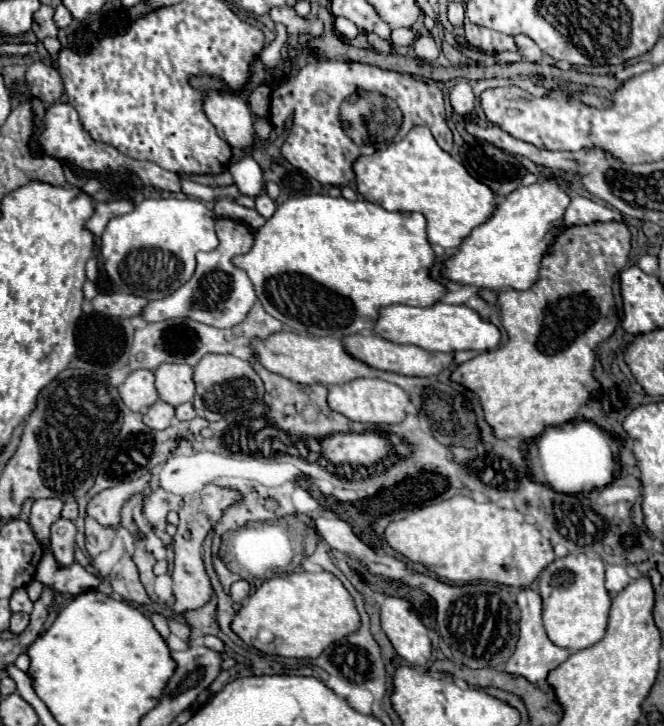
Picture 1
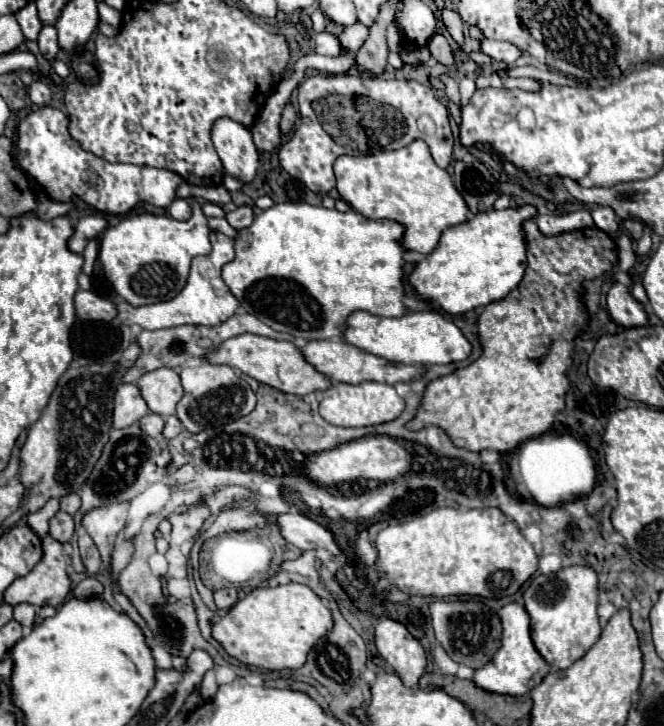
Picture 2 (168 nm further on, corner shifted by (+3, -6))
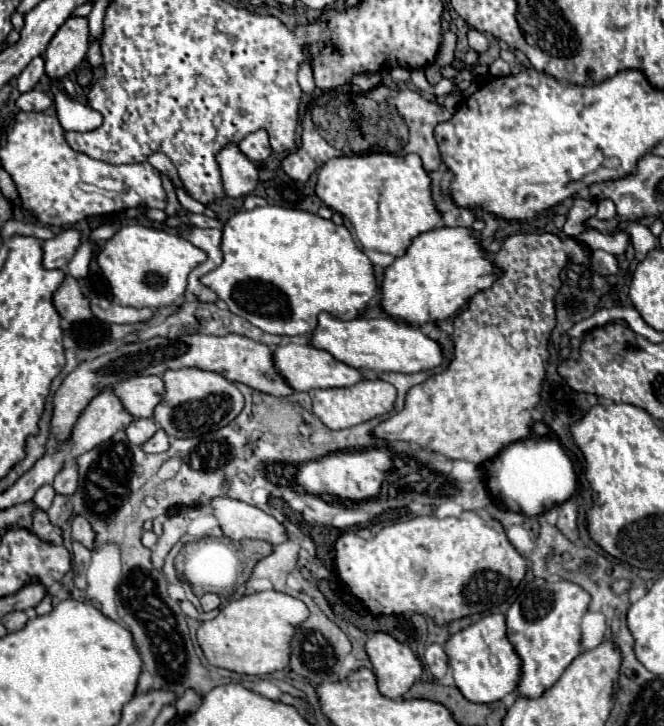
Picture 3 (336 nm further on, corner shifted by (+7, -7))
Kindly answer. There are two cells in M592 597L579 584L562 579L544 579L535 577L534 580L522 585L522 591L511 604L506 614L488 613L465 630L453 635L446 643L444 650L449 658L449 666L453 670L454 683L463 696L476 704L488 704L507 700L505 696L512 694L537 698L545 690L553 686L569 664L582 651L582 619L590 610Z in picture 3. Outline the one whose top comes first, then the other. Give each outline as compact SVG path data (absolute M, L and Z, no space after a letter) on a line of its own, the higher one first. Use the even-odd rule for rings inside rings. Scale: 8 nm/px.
M562 579L534 580L522 585L522 591L506 612L507 634L521 657L521 680L517 695L542 696L553 686L569 664L582 651L582 619L590 610L592 597L579 584Z
M488 613L465 630L461 630L444 643L449 666L453 670L454 683L463 696L476 704L488 704L507 700L505 696L517 696L521 680L521 657L507 634L506 614Z

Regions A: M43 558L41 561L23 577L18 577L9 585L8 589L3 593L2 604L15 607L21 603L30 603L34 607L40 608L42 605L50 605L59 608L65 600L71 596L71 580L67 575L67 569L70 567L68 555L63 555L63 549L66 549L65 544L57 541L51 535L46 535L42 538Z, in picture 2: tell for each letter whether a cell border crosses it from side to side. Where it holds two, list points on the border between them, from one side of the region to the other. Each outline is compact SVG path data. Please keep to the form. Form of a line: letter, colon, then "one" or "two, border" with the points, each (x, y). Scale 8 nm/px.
A: one

